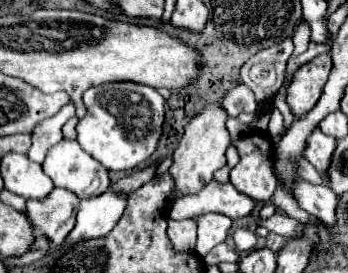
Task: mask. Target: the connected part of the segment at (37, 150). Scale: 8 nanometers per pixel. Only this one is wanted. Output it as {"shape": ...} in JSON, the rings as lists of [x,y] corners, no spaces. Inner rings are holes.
{"shape":[[[69,102],[69,104],[63,106],[55,116],[51,116],[51,118],[39,122],[39,126],[35,126],[35,130],[31,132],[33,144],[31,144],[29,154],[27,154],[33,162],[37,162],[37,164],[43,162],[47,150],[49,150],[53,144],[59,142],[59,138],[51,138],[51,132],[53,132],[53,134],[59,132],[61,126],[63,126],[73,114],[75,114],[75,106],[73,106],[73,102]]]}

